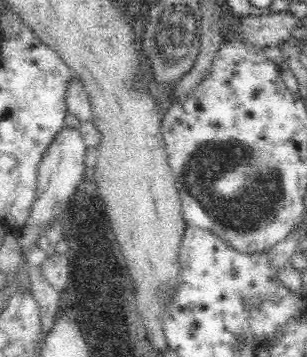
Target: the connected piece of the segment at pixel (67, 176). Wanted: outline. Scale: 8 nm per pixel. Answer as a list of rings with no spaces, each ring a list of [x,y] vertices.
[[[63,125],[55,133],[54,139],[50,142],[39,163],[37,198],[33,200],[29,220],[27,220],[25,228],[16,236],[21,253],[35,247],[40,228],[51,217],[62,219],[60,218],[62,210],[67,208],[67,204],[69,204],[71,197],[75,194],[84,177],[83,174],[86,168],[84,164],[85,149],[86,144],[79,128],[69,128],[69,126]]]

